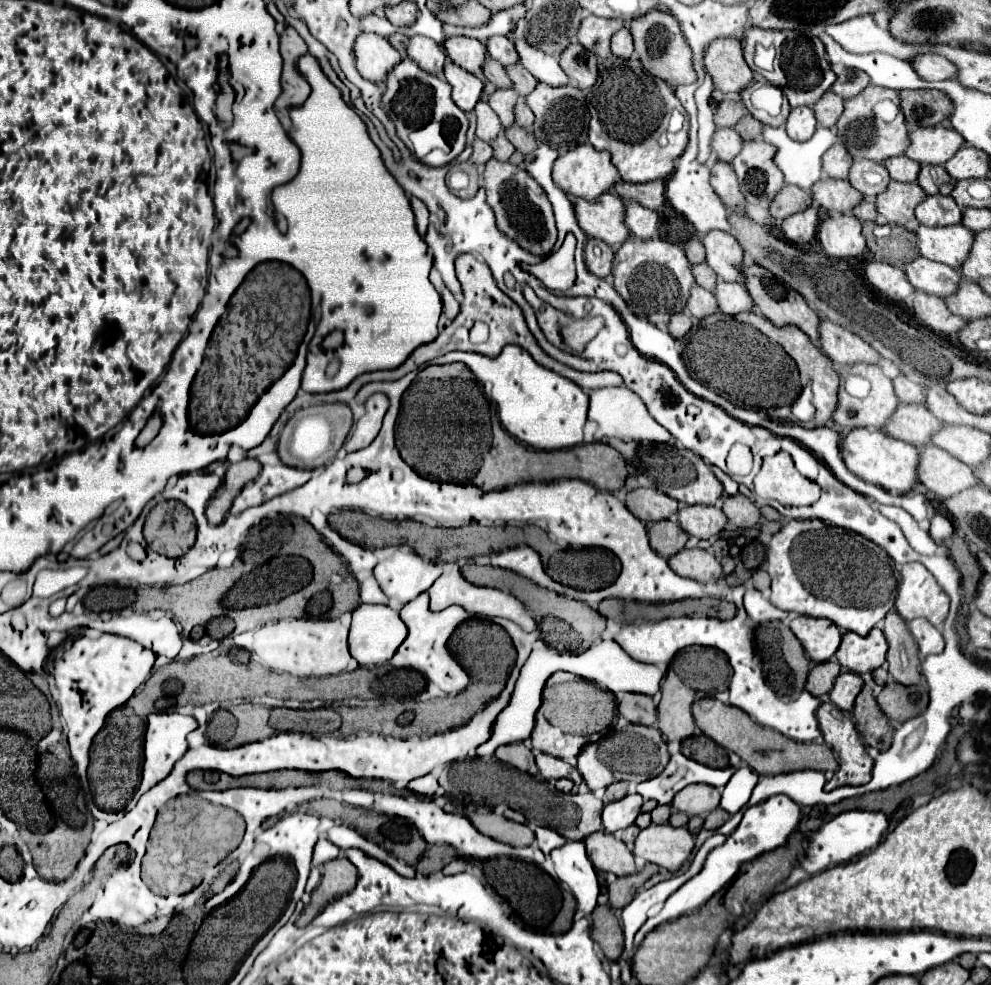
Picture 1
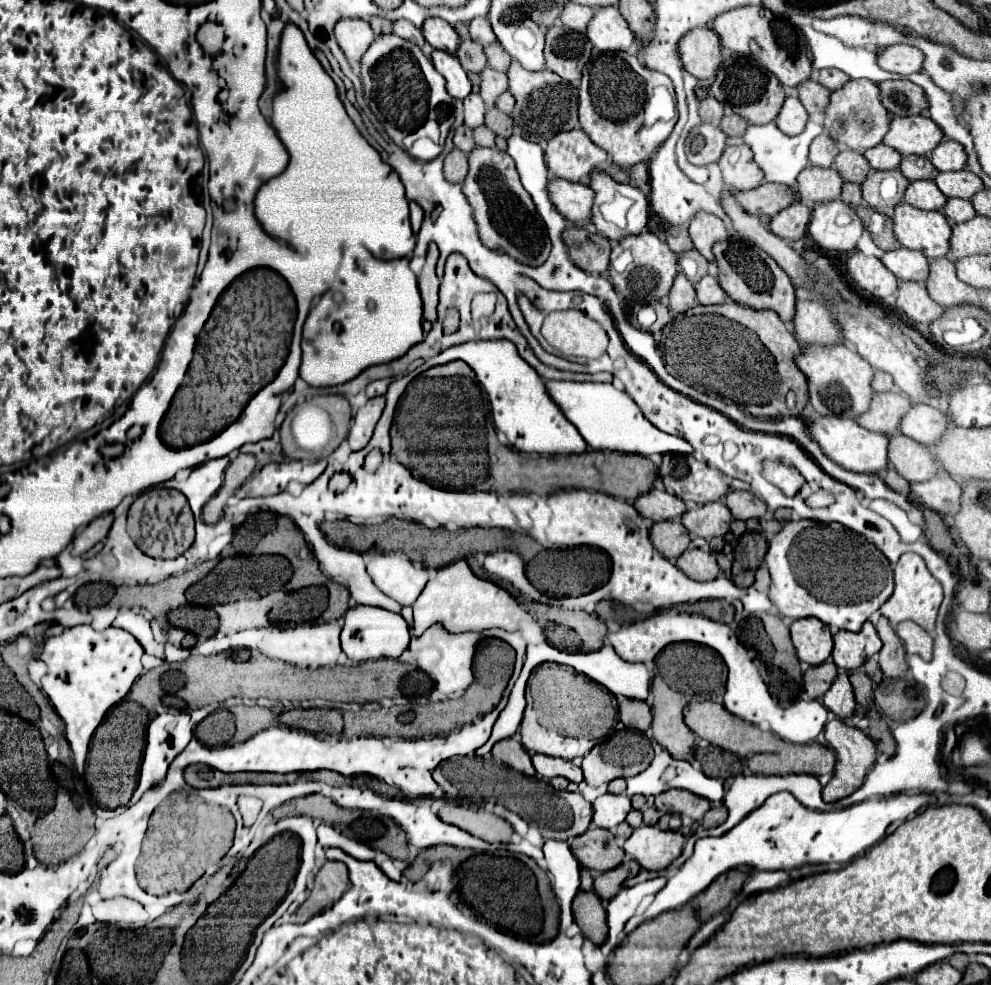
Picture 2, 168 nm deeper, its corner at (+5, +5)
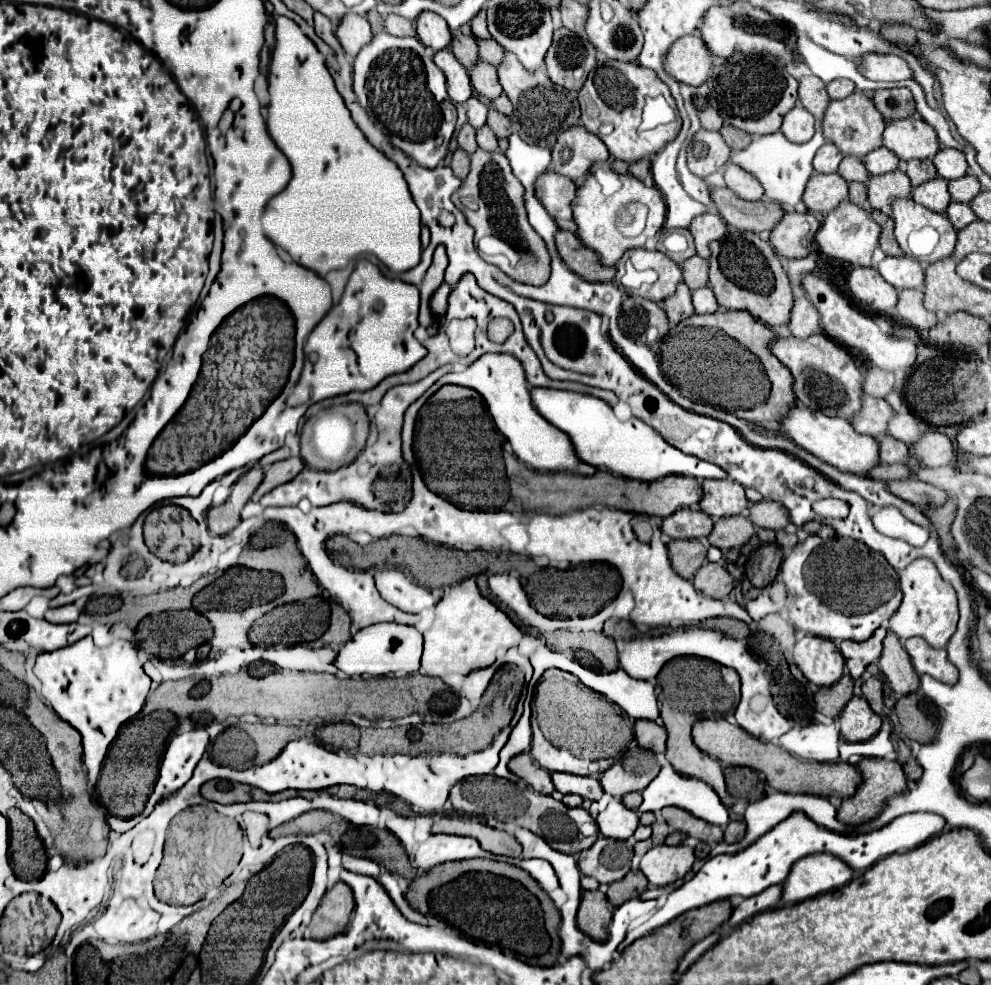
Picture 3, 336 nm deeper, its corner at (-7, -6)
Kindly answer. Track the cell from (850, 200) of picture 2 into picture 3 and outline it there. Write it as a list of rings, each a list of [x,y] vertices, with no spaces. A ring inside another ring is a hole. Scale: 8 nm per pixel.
[[[852,182],[848,188],[850,188],[850,200],[852,200],[854,204],[864,206],[864,204],[866,204],[866,184]]]

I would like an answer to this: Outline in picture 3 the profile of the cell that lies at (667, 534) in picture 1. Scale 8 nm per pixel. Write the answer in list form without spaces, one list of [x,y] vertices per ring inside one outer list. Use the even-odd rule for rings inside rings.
[[[672,540],[668,544],[668,556],[678,576],[690,578],[706,560],[706,548],[700,540]]]

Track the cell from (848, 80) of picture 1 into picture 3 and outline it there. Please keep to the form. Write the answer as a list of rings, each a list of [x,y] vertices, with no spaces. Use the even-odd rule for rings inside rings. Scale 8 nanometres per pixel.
[[[832,80],[826,88],[828,88],[830,100],[840,100],[854,92],[854,84],[850,80]]]

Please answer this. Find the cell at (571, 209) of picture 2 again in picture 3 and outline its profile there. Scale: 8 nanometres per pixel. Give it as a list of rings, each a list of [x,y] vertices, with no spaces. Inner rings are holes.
[[[548,170],[536,180],[536,198],[554,220],[572,220],[572,200],[576,198],[576,184],[566,176]]]

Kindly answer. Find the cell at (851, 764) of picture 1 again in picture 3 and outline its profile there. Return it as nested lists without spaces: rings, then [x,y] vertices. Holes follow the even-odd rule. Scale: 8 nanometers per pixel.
[[[862,760],[858,764],[858,770],[862,772],[862,784],[858,786],[858,792],[852,798],[846,798],[842,802],[842,808],[838,812],[838,820],[850,826],[856,824],[864,824],[872,818],[876,818],[882,812],[882,806],[886,802],[886,798],[892,798],[896,794],[902,794],[906,790],[906,776],[904,770],[898,762],[894,760]]]

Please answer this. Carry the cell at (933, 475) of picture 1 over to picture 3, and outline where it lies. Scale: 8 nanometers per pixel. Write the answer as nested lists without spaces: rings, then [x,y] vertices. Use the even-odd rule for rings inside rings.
[[[884,436],[878,440],[880,444],[880,462],[892,464],[892,462],[906,462],[908,458],[908,446],[892,436]]]

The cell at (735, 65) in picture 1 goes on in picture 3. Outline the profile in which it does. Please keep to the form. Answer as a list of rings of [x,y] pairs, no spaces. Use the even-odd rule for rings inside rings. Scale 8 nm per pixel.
[[[696,34],[682,36],[672,44],[664,60],[664,70],[668,76],[676,78],[688,86],[700,86],[706,82],[712,70],[712,54],[706,44]]]

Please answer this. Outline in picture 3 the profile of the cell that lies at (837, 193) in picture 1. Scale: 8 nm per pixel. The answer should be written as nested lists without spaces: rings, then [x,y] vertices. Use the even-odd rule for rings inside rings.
[[[812,174],[812,180],[806,184],[804,204],[810,212],[828,214],[844,198],[848,198],[848,182],[838,174]]]

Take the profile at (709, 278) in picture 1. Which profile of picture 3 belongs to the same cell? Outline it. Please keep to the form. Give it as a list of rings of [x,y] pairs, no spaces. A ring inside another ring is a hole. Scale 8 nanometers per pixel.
[[[692,256],[690,260],[686,260],[682,264],[682,278],[690,290],[706,286],[708,284],[708,260],[700,256]]]

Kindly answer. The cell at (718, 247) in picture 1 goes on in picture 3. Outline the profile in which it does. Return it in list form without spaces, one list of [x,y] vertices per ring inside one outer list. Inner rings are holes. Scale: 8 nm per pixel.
[[[706,212],[704,216],[696,216],[696,220],[692,220],[690,232],[694,236],[696,254],[702,258],[708,258],[710,256],[708,244],[712,240],[720,240],[722,236],[726,236],[726,224],[718,214]]]

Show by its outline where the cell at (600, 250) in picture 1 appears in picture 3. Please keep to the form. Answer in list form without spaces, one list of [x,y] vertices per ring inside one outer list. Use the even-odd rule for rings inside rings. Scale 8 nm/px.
[[[568,230],[556,232],[556,250],[562,258],[562,262],[578,276],[582,276],[588,282],[612,282],[616,268],[604,268],[598,262],[596,252],[582,248],[576,234]]]

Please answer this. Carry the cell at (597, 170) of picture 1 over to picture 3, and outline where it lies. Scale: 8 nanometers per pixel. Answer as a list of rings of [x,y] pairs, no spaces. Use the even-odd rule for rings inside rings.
[[[580,124],[576,128],[568,128],[568,132],[562,132],[552,146],[552,170],[578,184],[586,178],[594,162],[604,160],[608,160],[604,142]]]

